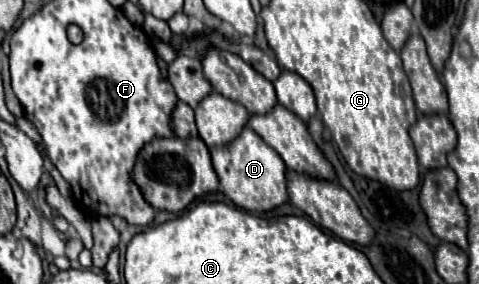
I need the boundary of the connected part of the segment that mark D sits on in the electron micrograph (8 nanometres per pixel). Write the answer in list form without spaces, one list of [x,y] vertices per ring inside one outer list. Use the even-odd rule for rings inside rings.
[[[243,128],[241,134],[233,138],[229,144],[211,148],[209,152],[213,168],[219,176],[219,188],[235,206],[249,212],[263,212],[273,210],[275,206],[287,202],[287,188],[285,188],[287,166],[279,158],[279,154],[273,148],[269,148],[263,142],[263,138],[251,128]]]

